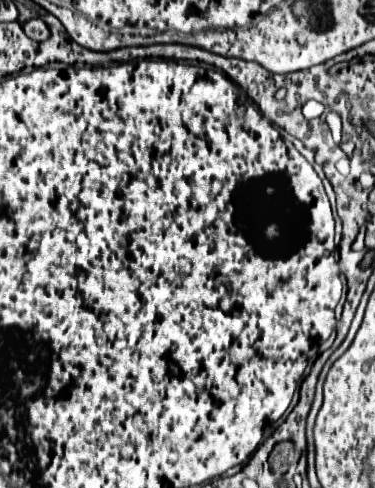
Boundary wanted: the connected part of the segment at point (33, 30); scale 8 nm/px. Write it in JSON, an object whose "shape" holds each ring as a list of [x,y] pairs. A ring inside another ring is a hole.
{"shape":[[[32,18],[32,20],[28,20],[24,26],[24,32],[26,32],[26,36],[28,38],[32,38],[32,40],[46,40],[48,38],[48,26],[46,26],[46,22],[44,20],[40,20],[40,18]]]}

